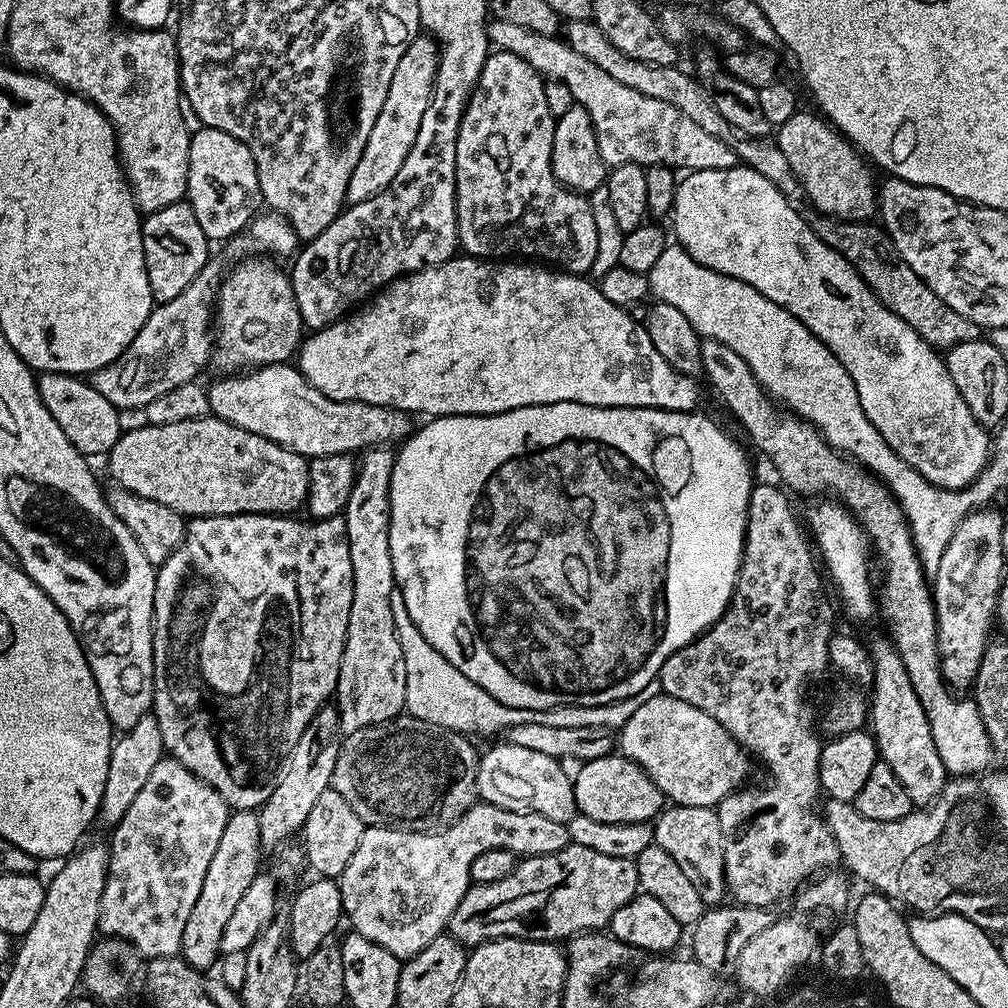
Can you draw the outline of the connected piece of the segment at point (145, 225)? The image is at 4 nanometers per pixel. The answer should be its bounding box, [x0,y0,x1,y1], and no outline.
[140,202,210,304]

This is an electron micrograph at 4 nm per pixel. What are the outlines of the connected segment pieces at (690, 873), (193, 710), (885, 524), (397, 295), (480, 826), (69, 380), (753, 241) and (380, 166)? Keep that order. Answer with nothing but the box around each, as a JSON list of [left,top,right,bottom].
[[654,806,726,906],[152,512,354,810],[700,338,994,777],[298,254,700,418],[338,802,570,961],[38,372,122,458],[670,166,990,490],[348,34,440,204]]

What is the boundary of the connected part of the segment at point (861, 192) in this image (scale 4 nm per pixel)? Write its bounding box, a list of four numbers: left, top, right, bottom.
[774,110,878,221]

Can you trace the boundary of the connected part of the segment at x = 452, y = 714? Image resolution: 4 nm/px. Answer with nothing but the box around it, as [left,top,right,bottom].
[390,590,661,732]

